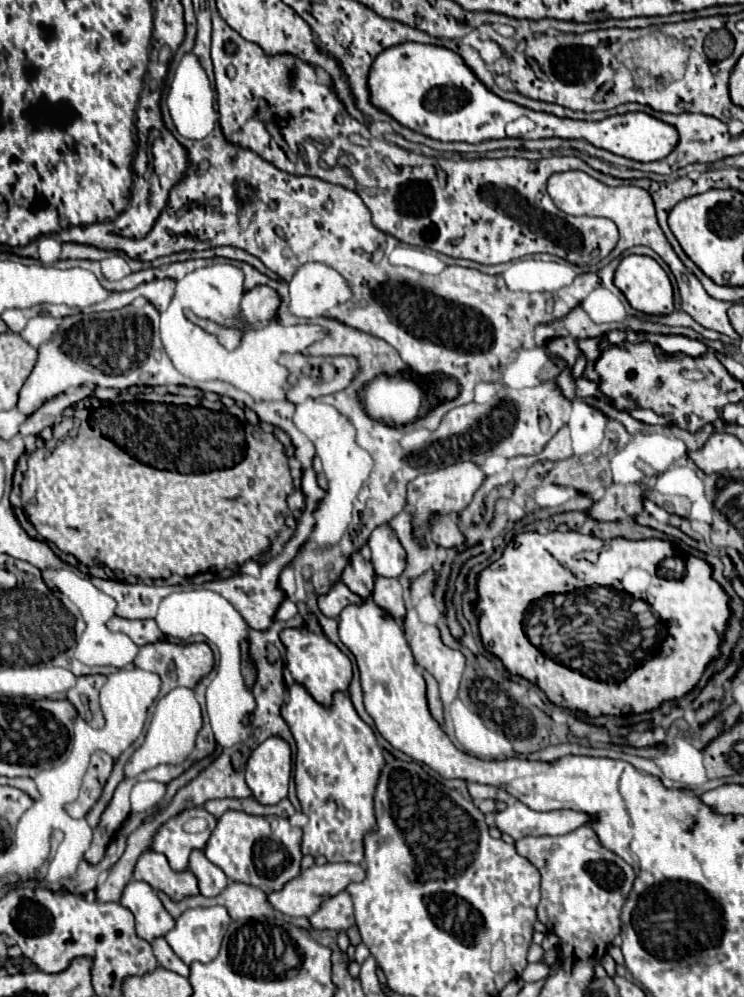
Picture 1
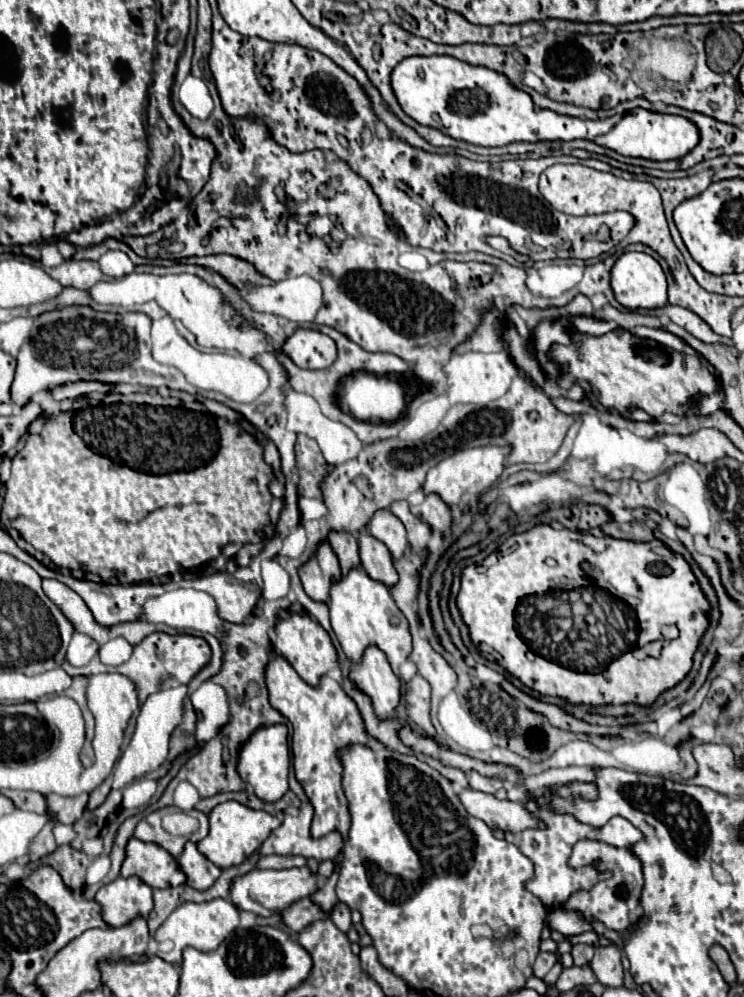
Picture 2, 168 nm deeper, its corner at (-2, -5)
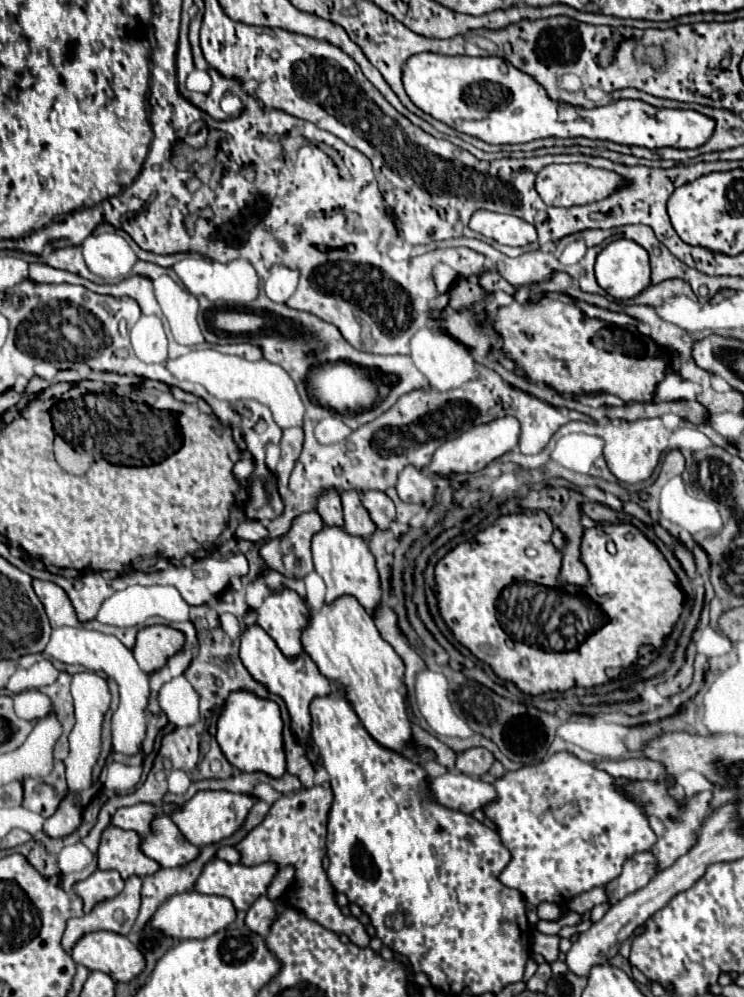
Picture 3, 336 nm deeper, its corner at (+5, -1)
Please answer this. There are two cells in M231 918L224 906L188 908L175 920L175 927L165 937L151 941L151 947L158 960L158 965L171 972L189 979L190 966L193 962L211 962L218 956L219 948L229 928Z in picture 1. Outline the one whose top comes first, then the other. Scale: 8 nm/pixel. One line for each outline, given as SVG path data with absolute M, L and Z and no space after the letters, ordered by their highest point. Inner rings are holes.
M224 906L188 908L175 920L175 927L166 933L166 943L170 945L178 959L188 967L193 962L211 962L218 956L219 948L221 948L230 923L229 912Z
M159 937L151 941L151 947L159 966L166 968L166 970L171 970L171 972L176 972L176 974L180 974L183 978L189 979L190 968L182 960L178 959L178 956L174 954L170 945L166 943L165 937Z

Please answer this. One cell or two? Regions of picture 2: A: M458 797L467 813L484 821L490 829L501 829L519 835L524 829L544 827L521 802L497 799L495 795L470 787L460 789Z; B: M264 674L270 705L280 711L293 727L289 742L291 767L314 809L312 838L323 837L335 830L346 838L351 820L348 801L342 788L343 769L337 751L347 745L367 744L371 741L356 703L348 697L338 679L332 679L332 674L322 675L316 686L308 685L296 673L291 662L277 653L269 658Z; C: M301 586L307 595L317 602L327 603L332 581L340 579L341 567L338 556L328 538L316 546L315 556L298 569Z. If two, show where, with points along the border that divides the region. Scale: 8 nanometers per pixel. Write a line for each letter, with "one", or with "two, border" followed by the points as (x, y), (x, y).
A: one
B: one
C: one

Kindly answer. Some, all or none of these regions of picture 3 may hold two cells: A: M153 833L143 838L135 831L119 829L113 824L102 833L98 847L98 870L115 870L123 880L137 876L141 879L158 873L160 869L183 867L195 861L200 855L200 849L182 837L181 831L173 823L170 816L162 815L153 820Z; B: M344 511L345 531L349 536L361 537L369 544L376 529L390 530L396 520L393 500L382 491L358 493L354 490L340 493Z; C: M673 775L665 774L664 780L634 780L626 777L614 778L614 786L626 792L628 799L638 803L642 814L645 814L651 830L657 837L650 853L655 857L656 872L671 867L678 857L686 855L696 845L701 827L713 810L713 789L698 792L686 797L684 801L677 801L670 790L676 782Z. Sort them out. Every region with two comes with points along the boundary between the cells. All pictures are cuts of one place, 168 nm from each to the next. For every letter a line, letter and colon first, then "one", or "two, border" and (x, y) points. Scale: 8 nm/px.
A: two, border (142, 838), (140, 849), (161, 868)
B: two, border (361, 494), (360, 502), (377, 528)
C: one

